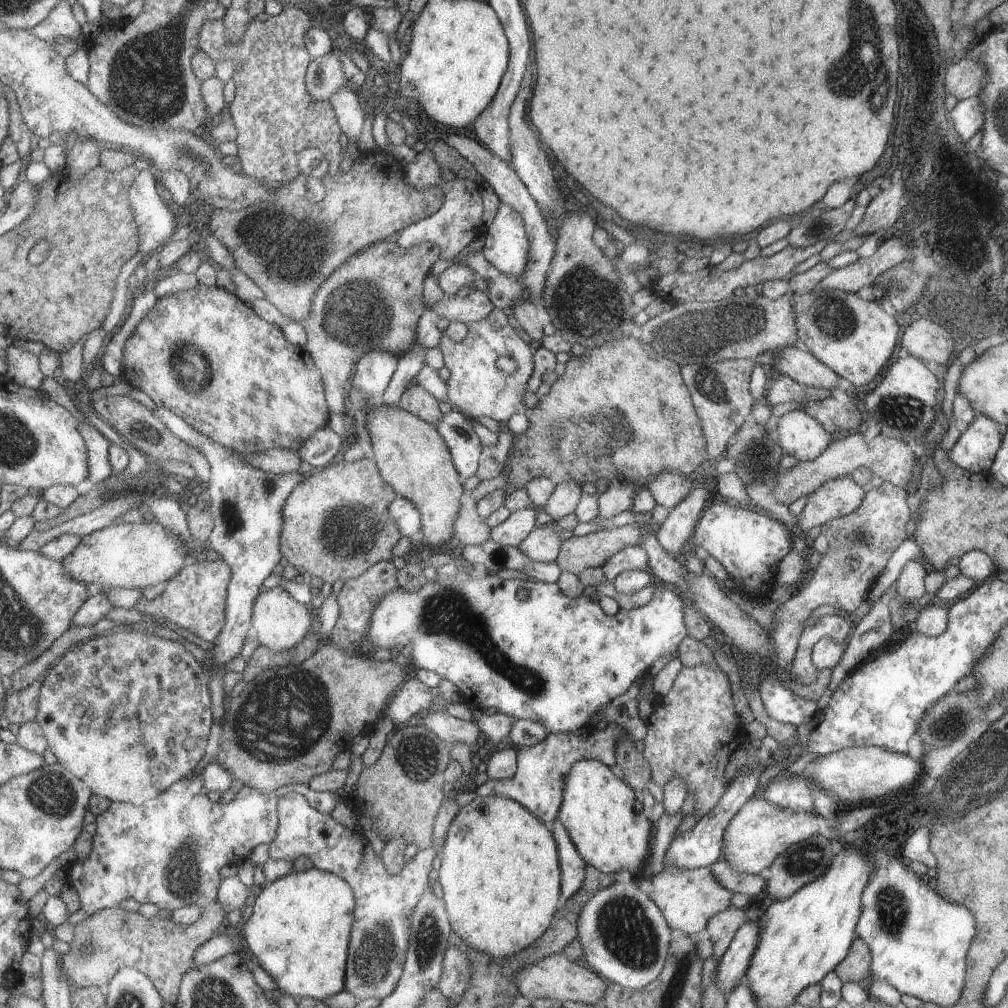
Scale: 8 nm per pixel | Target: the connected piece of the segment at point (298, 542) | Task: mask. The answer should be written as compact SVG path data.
M373 456L353 464L341 460L305 476L283 510L283 556L293 568L305 568L331 586L337 580L355 580L375 564L391 562L391 550L403 538L391 516L391 504L397 498L397 490L383 480Z

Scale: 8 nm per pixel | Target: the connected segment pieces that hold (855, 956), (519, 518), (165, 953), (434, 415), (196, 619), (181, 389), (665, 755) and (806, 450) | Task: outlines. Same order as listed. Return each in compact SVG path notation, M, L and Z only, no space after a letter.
M855 938L851 950L833 972L843 984L857 984L869 976L869 954L871 948L861 938Z
M535 506L515 512L509 516L509 520L505 520L501 526L493 528L493 542L507 546L507 548L519 548L537 528L537 514L539 510Z
M213 906L211 912L207 908L203 918L199 918L193 926L177 926L173 920L167 920L167 918L165 920L163 918L151 918L149 920L139 912L133 914L133 912L127 912L127 910L121 910L121 908L103 910L103 912L97 912L95 916L89 916L83 922L79 922L77 926L73 926L73 940L69 942L69 952L65 952L61 956L61 968L71 978L73 988L93 988L93 986L97 986L97 988L105 988L105 990L113 982L117 972L121 972L123 968L137 968L153 980L153 984L161 992L163 1000L167 1004L175 1006L179 996L181 996L181 984L183 984L185 974L197 966L197 962L195 962L197 950L203 948L209 940L213 940L217 936L217 930L221 928L223 918L227 918L227 910L223 906L219 906L219 910Z
M411 384L409 390L403 394L403 400L399 404L399 408L421 416L423 420L427 420L433 426L439 426L439 422L443 420L443 410L439 404L439 398L435 398L431 392L427 392L423 386Z
M223 558L217 562L197 560L189 564L179 576L175 576L167 584L167 590L161 596L157 596L155 600L141 598L135 610L147 614L157 624L165 622L177 624L179 628L185 628L195 636L215 644L227 628L227 600L229 600L231 580L233 580L231 564L227 564Z
M197 286L193 290L181 292L181 294L175 294L175 296L159 298L157 306L139 324L137 332L127 340L125 360L127 360L127 366L125 366L123 378L129 386L145 392L159 408L169 408L171 412L185 418L189 424L193 424L197 430L201 430L203 434L207 434L215 442L219 442L219 444L223 444L223 446L227 446L235 452L241 452L243 456L263 454L263 452L271 452L271 450L299 452L303 448L303 444L307 444L311 440L311 436L315 436L315 432L325 430L331 422L331 412L329 412L329 406L327 406L327 400L325 400L325 388L323 388L323 372L315 366L311 354L305 348L299 348L295 344L291 344L291 340L287 340L281 326L269 324L267 320L263 320L255 312L255 308L251 308L247 302L243 302L237 294L231 294L223 288Z
M717 664L713 668L711 666L697 666L697 668L683 666L673 688L669 690L667 696L655 702L655 714L645 724L647 724L647 738L645 738L643 754L647 756L647 762L653 768L653 778L665 788L673 776L681 776L683 780L687 780L689 790L695 794L695 800L697 800L695 808L699 808L697 812L699 820L711 814L723 800L725 790L729 786L729 782L723 778L723 768L727 764L731 746L725 746L725 744L729 744L737 732L737 716L733 712L733 696L731 696L727 674Z
M803 410L787 412L779 418L775 440L783 454L799 462L811 462L827 450L827 430L811 414Z

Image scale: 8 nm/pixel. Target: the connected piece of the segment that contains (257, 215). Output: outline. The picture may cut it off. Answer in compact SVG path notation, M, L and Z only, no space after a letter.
M369 150L361 152L359 160L351 166L347 174L339 172L333 176L329 170L321 178L325 188L325 200L313 204L307 198L307 174L301 174L293 182L273 186L273 200L261 202L241 212L231 210L213 210L211 216L211 234L219 238L233 254L235 264L243 270L251 280L255 280L267 294L267 300L273 302L285 316L289 316L295 324L301 324L313 316L313 298L321 284L331 278L343 264L347 264L353 256L365 252L367 248L381 244L385 240L397 238L405 228L411 228L415 222L423 218L435 216L445 200L447 194L443 188L429 186L429 188L415 188L407 180L405 164L393 156L391 150Z

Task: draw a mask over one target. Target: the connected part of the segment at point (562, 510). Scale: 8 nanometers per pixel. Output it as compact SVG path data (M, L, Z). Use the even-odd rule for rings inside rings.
M567 482L567 484L557 484L557 490L555 494L551 496L549 504L543 508L551 518L553 518L553 524L569 514L575 514L579 504L581 504L581 498L585 496L585 490L579 482Z

